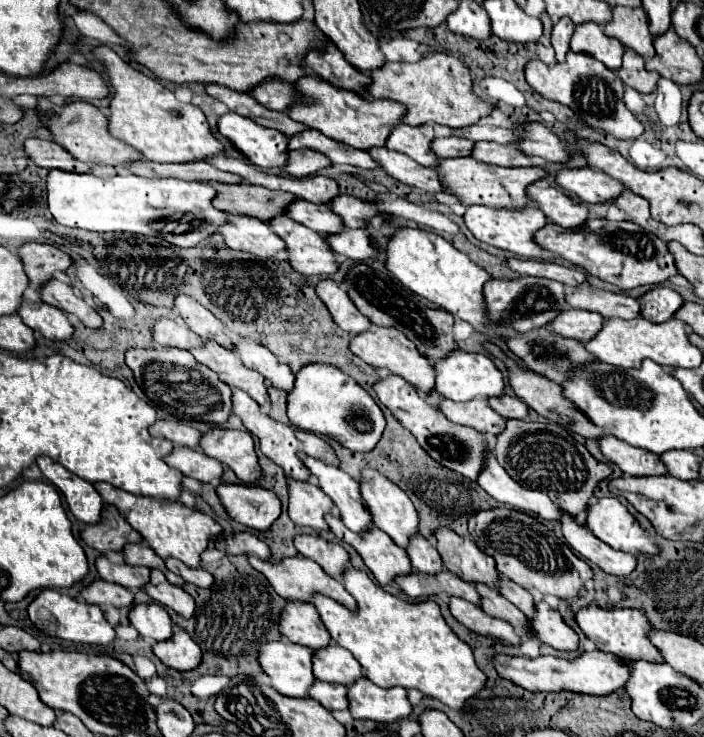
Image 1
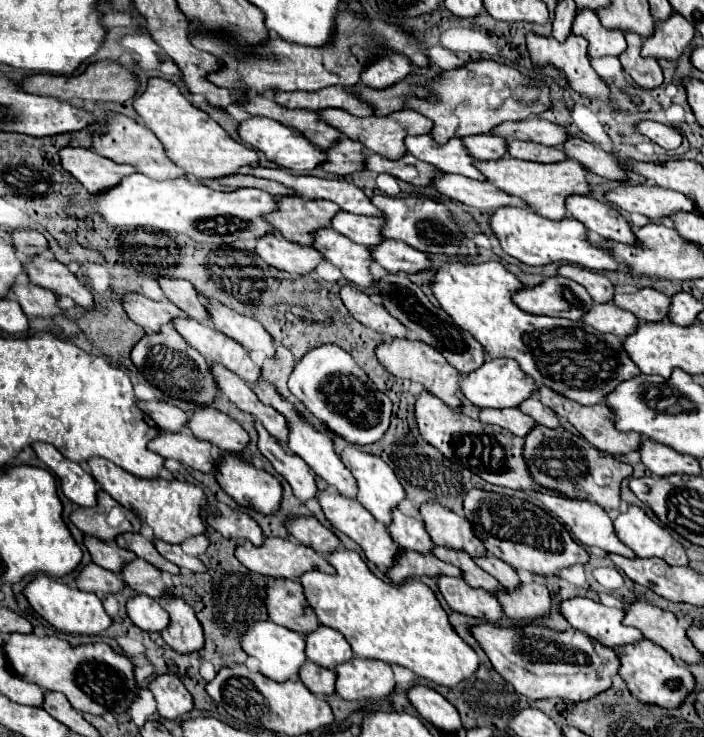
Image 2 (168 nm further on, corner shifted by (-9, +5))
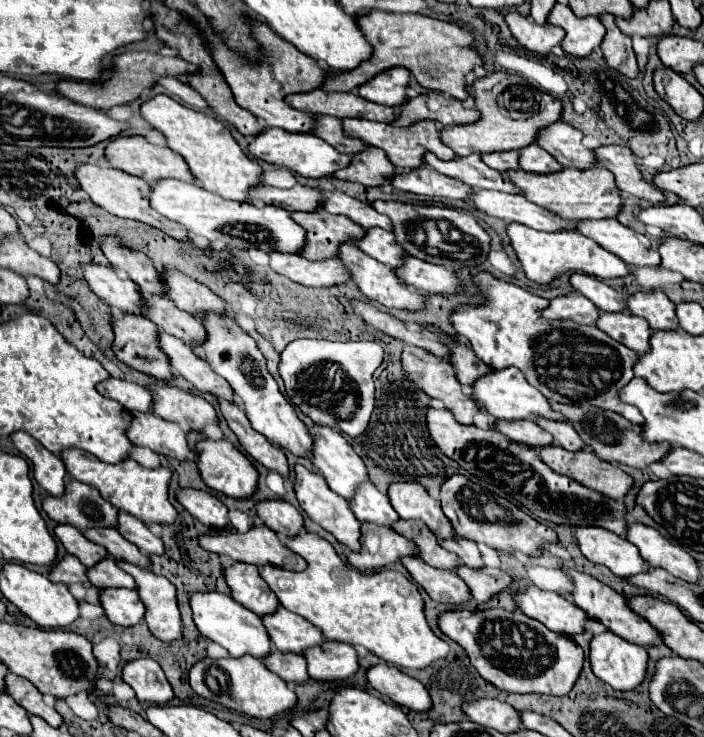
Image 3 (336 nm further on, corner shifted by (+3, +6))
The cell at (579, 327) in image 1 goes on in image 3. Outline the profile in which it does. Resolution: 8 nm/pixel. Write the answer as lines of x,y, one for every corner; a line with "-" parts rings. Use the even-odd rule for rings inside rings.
602,312
596,326
604,330
614,340
620,340
624,346
632,348
634,352
648,352
648,340
652,336
652,328
644,318
638,318
634,314
608,314

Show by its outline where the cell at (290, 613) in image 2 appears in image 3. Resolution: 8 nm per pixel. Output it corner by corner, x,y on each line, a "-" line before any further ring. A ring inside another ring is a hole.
234,562
224,566
224,578
228,580
230,594
236,602
246,606
248,610
256,612
258,616
270,614
276,610
278,600
274,592
264,584
258,574
258,568
246,562

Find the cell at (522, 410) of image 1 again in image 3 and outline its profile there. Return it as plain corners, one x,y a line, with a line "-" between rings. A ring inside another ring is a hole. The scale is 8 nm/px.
536,418
534,422
540,428
544,428
546,432
550,432
562,448
572,450
572,452
578,452
578,450
584,450
586,448
586,444
582,442
580,434
568,422
552,422
552,420
544,420
544,418

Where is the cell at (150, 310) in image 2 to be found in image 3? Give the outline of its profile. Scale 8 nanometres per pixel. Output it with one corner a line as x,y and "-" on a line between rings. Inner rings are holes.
82,264
82,272
92,292
112,310
120,314
140,314
142,296
130,278
120,276
112,266
100,264

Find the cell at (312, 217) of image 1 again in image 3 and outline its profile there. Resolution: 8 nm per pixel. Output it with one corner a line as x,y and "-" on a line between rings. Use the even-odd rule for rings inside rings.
370,228
366,230
364,240
356,240
356,246
366,252
368,256
376,258
382,264
388,264
390,268
400,268
404,260
404,248
396,244
396,238
392,232
386,232
382,228

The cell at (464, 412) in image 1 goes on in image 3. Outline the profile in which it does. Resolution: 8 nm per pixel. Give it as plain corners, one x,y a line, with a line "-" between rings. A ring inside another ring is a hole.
500,420
496,424
496,430
502,432
504,436
508,436
510,440
520,442
520,444
528,444
532,448
544,448
544,446
556,444
552,434
542,430
532,420
518,420
518,422
504,422
504,420

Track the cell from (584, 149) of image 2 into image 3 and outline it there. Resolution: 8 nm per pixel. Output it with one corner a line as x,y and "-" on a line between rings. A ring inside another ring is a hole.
602,146
596,150
596,158
602,168
608,168
614,178
616,186
632,196
648,200
650,204
664,204
666,196
656,186
648,184
636,164
636,156
628,146

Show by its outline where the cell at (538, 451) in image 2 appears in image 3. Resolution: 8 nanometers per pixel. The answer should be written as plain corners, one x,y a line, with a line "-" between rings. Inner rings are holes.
548,446
538,452
540,458
558,474
566,474
608,498
624,498
634,486
634,480
624,470
600,460
592,450
568,452
562,446

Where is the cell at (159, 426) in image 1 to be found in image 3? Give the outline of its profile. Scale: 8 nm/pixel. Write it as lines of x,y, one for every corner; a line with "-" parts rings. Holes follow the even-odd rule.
108,378
98,384
98,392
106,398
120,402
126,410
140,410
140,412
152,410
152,394
144,386
130,384
118,378

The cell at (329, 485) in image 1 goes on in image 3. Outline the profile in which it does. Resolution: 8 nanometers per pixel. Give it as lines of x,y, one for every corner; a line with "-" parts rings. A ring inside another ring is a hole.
210,314
202,318
206,338
204,342
196,344
194,354
206,360
216,374
228,380
234,394
242,400
246,408
246,416
252,424
252,428
260,434
264,434
270,442
278,444
284,450
290,450
298,456
310,456
312,452
312,438
308,434
306,424
296,416
292,404
282,396
278,390
276,380
266,368
266,358
258,350
254,338
230,316
230,314

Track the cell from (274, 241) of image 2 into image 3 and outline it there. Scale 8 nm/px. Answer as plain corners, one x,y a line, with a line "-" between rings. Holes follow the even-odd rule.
270,254
270,266
278,272
288,276
290,280
312,286
312,288
330,288
338,284
352,284
352,274
344,264
338,260
322,260
322,262
310,262
302,256
292,254

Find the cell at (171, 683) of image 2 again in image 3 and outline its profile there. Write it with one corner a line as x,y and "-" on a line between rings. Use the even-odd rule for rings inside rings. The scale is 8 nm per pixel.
150,658
126,662
122,668
122,680
132,686
138,700
148,704
166,704
174,696
160,664

